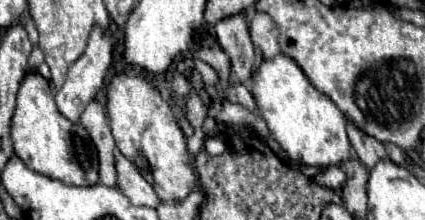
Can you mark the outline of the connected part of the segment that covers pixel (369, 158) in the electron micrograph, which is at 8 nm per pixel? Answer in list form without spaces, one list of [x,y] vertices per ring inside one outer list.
[[[348,122],[346,124],[346,132],[348,132],[348,138],[350,138],[350,144],[358,156],[358,160],[368,168],[372,170],[376,166],[376,162],[380,160],[388,160],[388,154],[384,150],[384,144],[374,140],[374,136],[362,132],[354,122]]]

